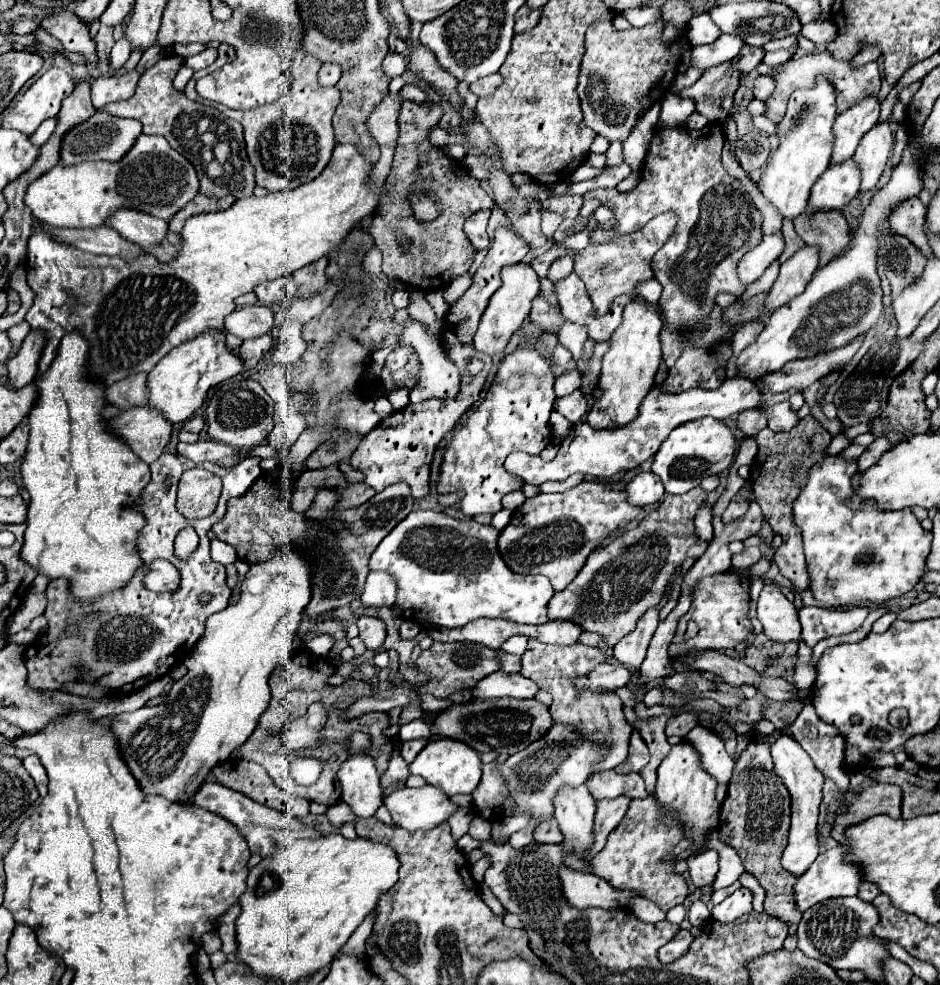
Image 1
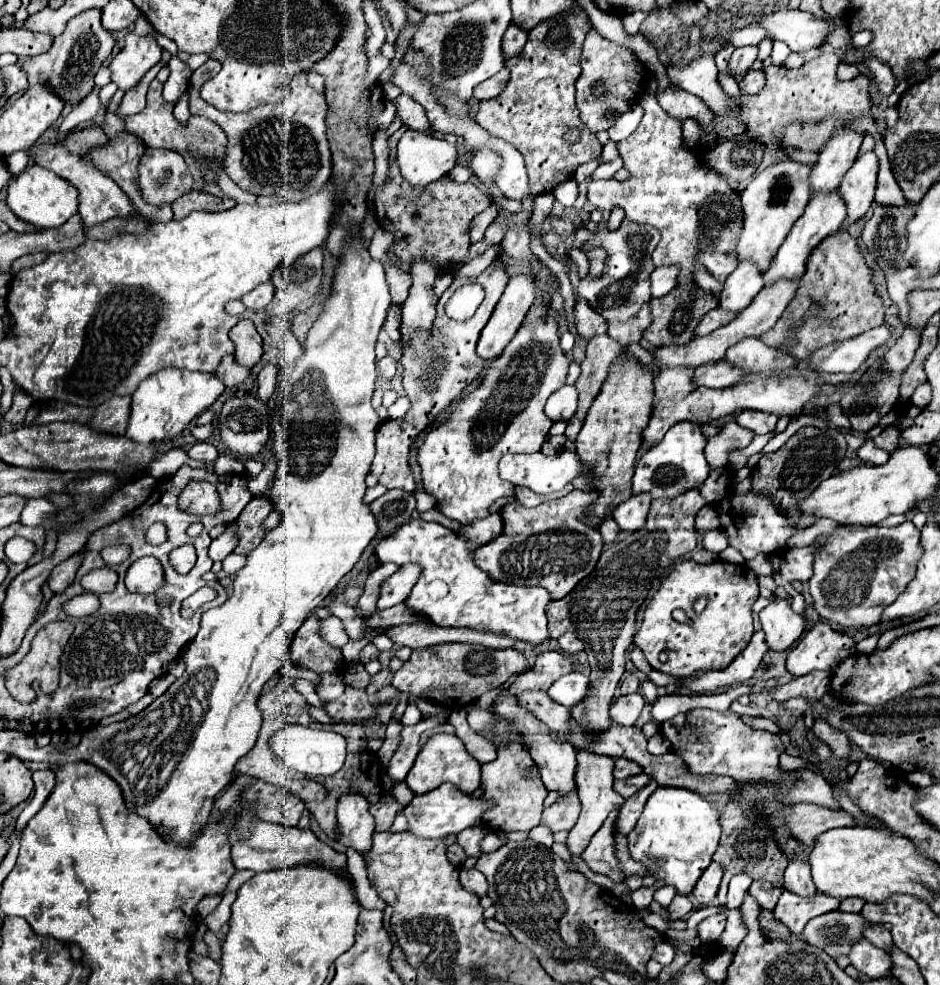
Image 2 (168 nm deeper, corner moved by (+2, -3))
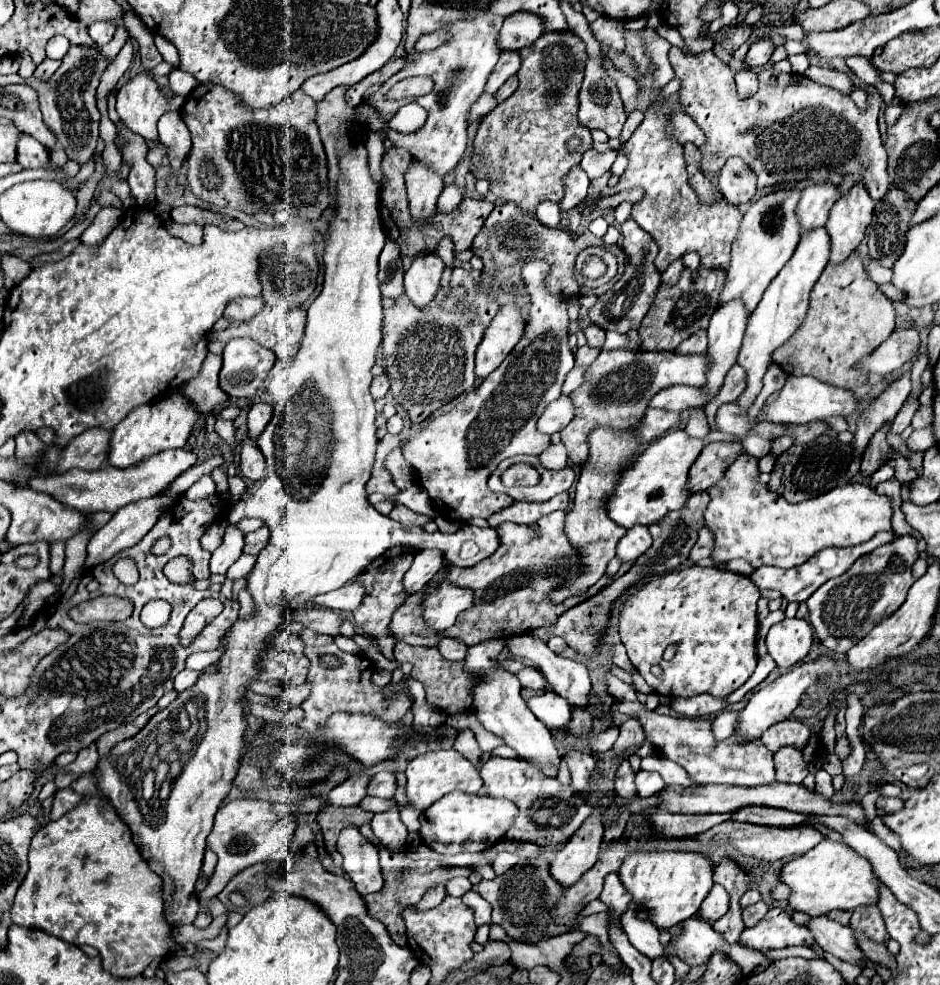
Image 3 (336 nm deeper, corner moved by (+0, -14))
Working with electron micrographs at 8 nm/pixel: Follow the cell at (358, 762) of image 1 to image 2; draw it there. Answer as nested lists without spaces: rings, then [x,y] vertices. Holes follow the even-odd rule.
[[[347,793],[339,797],[337,821],[341,829],[341,843],[353,847],[359,853],[369,851],[371,835],[375,831],[375,819],[369,813],[369,801],[361,793]]]

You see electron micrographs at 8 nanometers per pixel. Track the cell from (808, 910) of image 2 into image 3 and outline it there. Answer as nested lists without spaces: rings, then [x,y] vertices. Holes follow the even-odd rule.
[[[771,906],[769,912],[751,928],[741,932],[739,944],[765,952],[785,946],[811,946],[813,938],[805,926],[797,926],[789,912],[779,906]]]

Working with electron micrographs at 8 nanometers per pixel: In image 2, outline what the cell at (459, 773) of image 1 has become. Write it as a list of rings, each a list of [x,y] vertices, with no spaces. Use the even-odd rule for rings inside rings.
[[[437,733],[429,737],[429,741],[419,751],[419,759],[415,759],[415,767],[411,767],[405,779],[413,793],[427,793],[433,787],[439,787],[441,783],[453,783],[455,787],[459,787],[459,791],[467,795],[479,787],[479,781],[481,781],[479,763],[467,753],[463,741],[457,735],[447,733]]]

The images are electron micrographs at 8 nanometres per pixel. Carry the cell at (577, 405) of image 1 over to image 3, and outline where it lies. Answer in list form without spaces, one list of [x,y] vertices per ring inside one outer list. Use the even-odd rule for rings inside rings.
[[[559,396],[555,402],[551,402],[545,412],[541,414],[539,422],[537,422],[537,428],[539,432],[543,434],[555,434],[555,432],[561,432],[575,416],[575,408],[569,400],[569,396]]]

